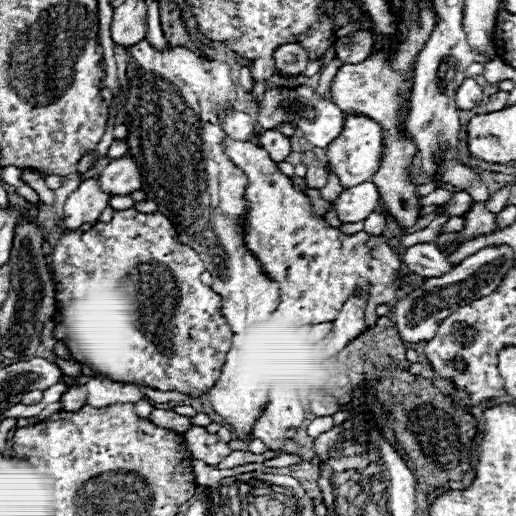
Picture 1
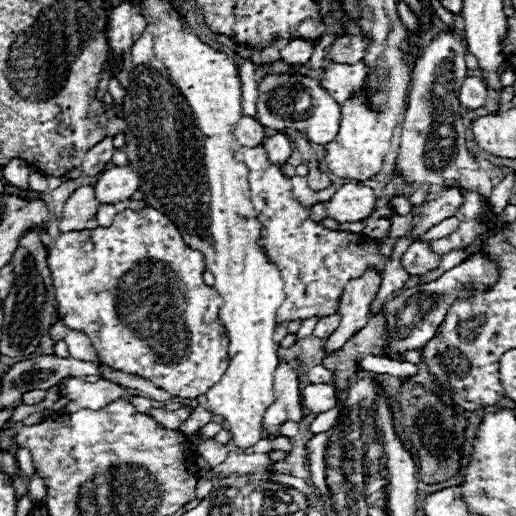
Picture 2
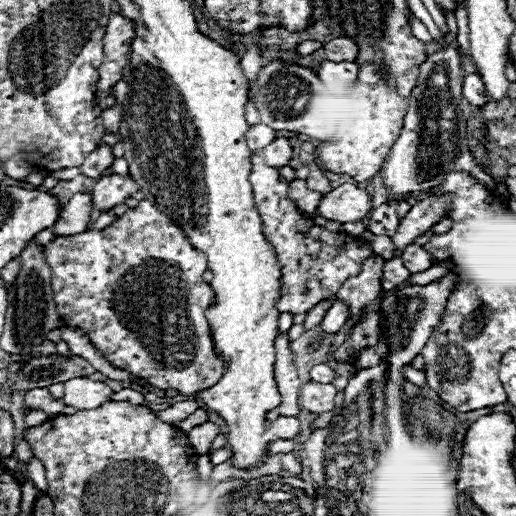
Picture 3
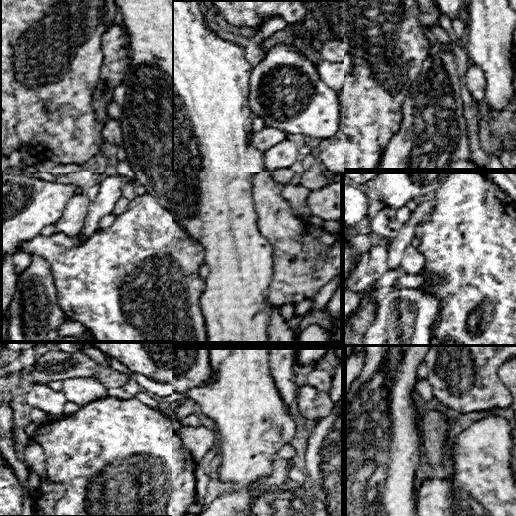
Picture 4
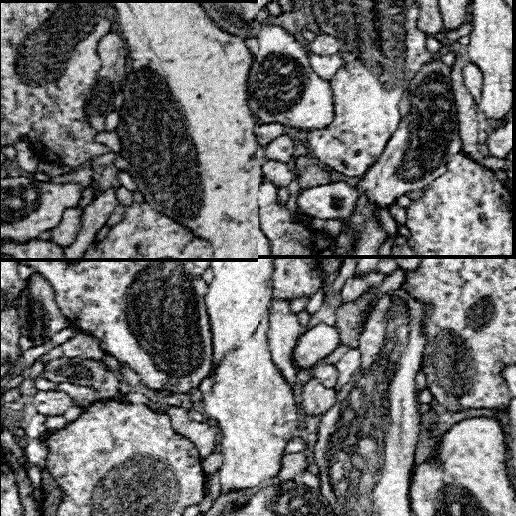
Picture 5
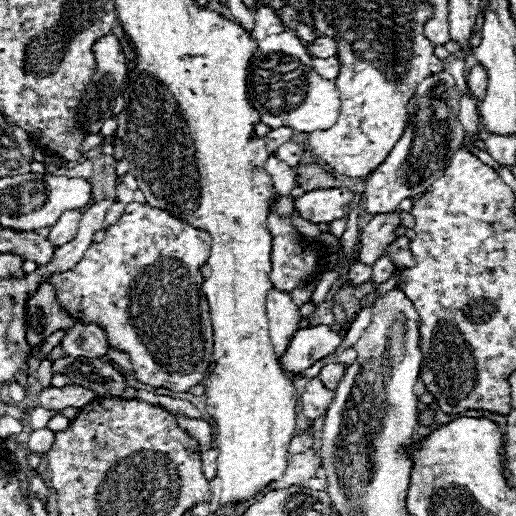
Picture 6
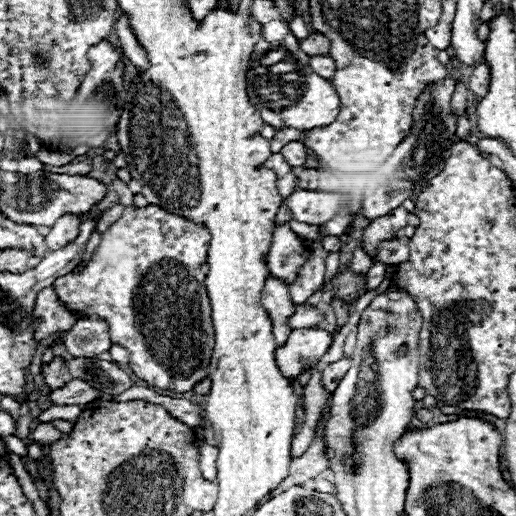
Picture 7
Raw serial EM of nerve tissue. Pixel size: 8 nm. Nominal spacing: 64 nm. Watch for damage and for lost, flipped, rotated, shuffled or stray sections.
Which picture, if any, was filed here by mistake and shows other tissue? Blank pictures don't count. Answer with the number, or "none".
none

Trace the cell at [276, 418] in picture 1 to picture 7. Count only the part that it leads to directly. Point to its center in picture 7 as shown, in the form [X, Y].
[277, 302]

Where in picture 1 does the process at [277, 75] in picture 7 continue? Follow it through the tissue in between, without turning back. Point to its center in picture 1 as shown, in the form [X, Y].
[321, 120]

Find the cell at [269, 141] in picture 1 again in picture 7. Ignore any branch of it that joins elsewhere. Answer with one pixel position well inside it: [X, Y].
[296, 156]

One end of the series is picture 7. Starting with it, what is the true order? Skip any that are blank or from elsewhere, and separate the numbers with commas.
7, 6, 5, 4, 3, 2, 1

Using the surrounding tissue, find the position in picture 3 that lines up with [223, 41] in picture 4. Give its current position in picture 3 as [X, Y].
[221, 39]

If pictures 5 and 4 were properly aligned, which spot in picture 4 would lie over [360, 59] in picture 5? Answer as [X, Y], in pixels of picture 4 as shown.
[363, 58]

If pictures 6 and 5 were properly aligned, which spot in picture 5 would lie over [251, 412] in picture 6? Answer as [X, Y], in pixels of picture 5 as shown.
[252, 415]

